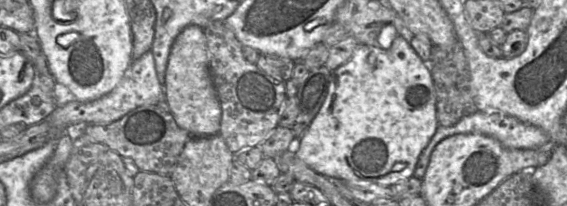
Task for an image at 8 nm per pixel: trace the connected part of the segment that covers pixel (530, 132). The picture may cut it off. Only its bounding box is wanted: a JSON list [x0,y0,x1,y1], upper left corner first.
[414,111,551,179]

